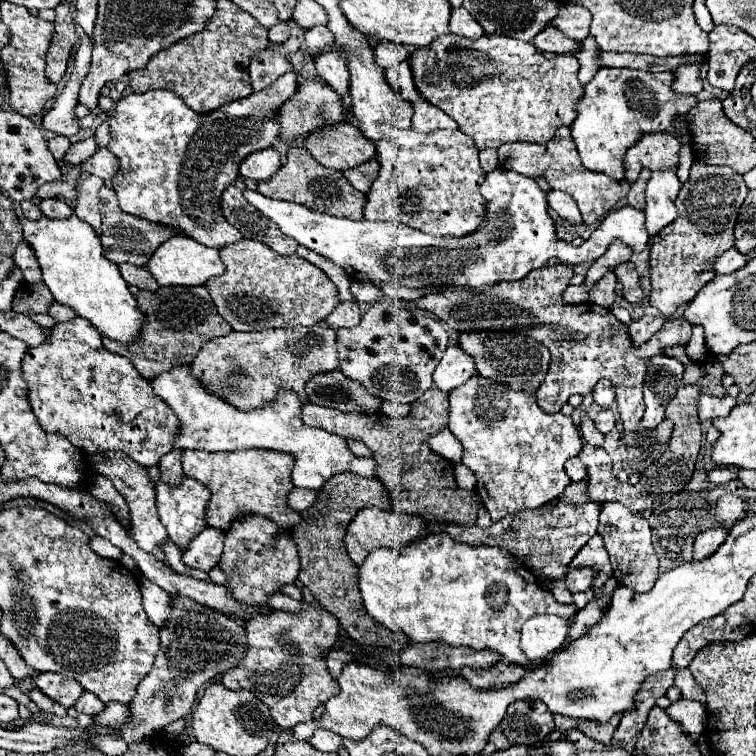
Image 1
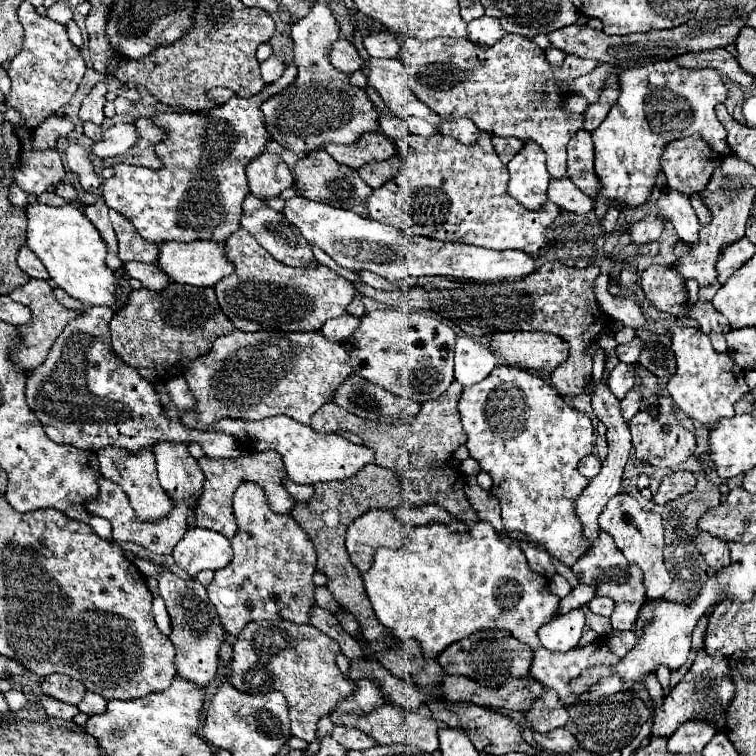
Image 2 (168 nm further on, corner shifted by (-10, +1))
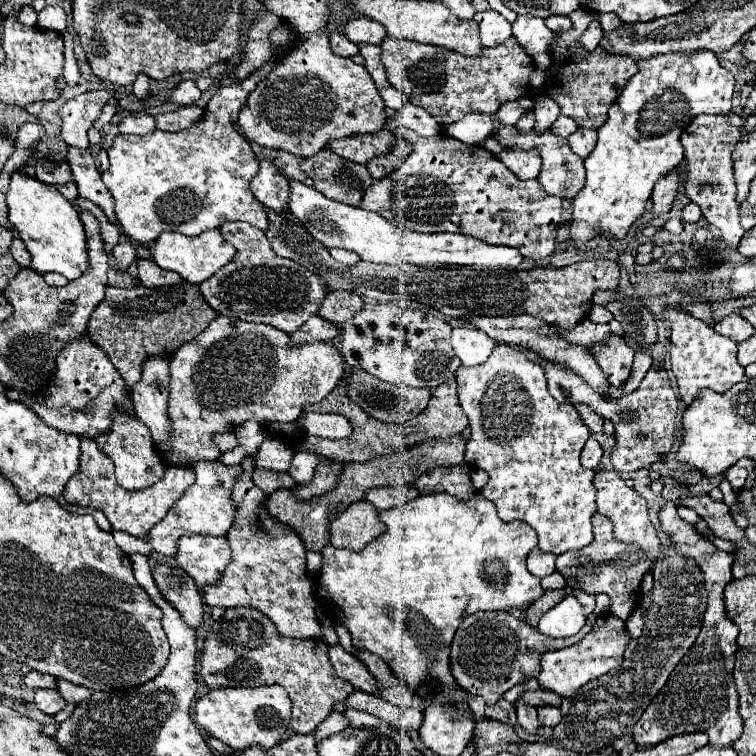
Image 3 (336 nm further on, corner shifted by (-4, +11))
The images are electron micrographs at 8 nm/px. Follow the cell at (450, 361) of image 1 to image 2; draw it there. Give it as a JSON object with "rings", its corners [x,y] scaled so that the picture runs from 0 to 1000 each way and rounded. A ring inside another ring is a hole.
{"rings":[[[608,443],[603,448],[603,472],[601,472],[601,499],[614,512],[635,507],[648,496],[659,483],[659,472],[638,454]]]}

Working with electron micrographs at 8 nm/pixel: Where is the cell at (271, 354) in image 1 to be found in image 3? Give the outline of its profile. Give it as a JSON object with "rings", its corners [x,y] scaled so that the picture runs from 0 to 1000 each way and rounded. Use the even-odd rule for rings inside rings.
{"rings":[[[288,417],[259,448],[235,459],[225,475],[225,583],[206,589],[204,594],[220,618],[254,618],[262,610],[288,610],[294,602],[283,586],[288,573],[310,570],[310,565],[328,554],[344,560],[392,557],[405,533],[423,533],[447,509],[447,504],[455,499],[455,485],[455,472],[437,454],[418,451],[407,456],[392,456],[384,451],[384,443],[360,435],[357,430],[325,427]]]}

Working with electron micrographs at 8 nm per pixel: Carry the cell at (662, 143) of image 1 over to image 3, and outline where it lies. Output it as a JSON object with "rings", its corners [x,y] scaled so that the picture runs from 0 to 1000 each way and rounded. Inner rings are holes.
{"rings":[[[974,149],[958,152],[921,152],[918,160],[905,171],[902,176],[902,192],[905,192],[905,208],[907,208],[907,237],[905,237],[905,255],[907,261],[921,269],[934,292],[952,303],[955,319],[963,321],[963,327],[974,329],[984,303],[979,298],[976,287],[976,269],[974,269],[974,242],[971,242],[971,221],[968,221],[968,200],[971,192],[981,181],[987,157],[981,157]]]}

